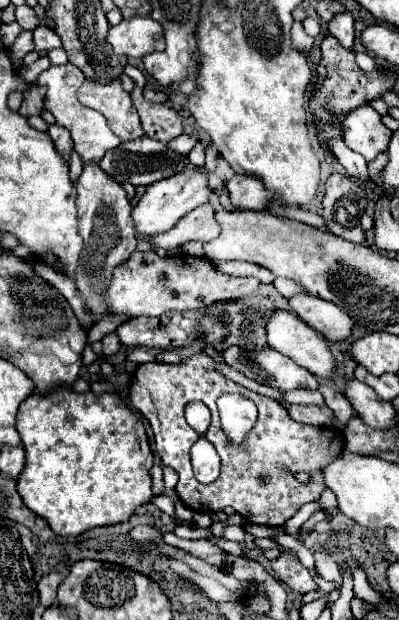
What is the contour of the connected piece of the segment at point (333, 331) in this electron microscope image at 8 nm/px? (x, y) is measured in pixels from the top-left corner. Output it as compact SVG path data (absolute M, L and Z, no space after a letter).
M296 294L288 298L288 304L308 326L322 332L328 340L338 342L350 338L354 322L334 302L326 302L312 294Z

